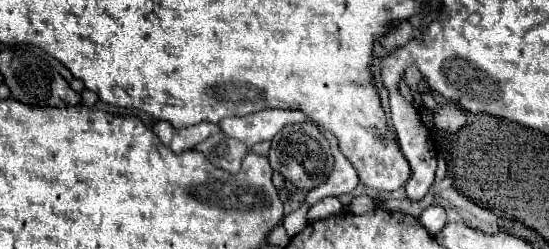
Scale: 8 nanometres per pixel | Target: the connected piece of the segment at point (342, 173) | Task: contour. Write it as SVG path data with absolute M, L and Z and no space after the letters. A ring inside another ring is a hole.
M316 125L318 130L326 137L326 141L330 143L330 149L332 149L332 155L334 155L334 169L332 173L328 175L328 179L324 181L324 185L318 185L316 189L312 189L306 197L306 201L302 203L302 211L306 213L316 201L328 197L328 195L344 195L344 193L350 193L356 185L358 185L358 173L356 169L352 167L352 163L338 151L338 141L336 141L336 135L334 133L328 133L324 127Z

